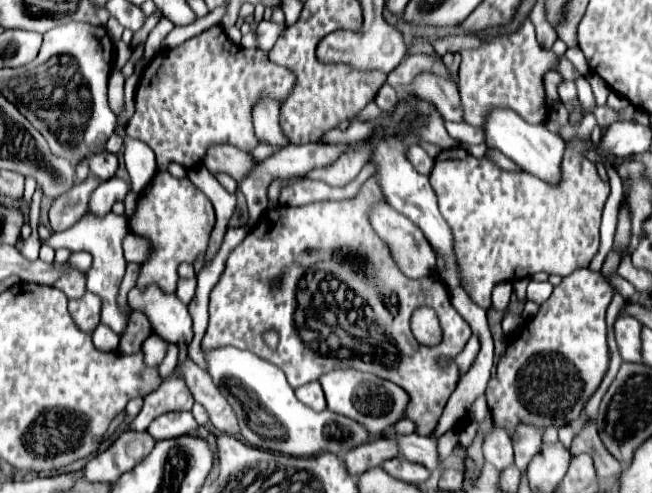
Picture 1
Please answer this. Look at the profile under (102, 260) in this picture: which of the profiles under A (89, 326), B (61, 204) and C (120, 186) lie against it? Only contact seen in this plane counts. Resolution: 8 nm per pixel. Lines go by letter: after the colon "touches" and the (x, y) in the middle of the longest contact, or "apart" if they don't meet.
A: touches (100, 303)
B: touches (72, 225)
C: touches (98, 217)

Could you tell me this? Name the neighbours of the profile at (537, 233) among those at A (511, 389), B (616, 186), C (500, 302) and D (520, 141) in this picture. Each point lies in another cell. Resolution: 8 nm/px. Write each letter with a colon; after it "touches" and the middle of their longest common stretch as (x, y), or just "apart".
A: touches (575, 270)
B: touches (600, 225)
C: touches (494, 287)
D: touches (545, 180)

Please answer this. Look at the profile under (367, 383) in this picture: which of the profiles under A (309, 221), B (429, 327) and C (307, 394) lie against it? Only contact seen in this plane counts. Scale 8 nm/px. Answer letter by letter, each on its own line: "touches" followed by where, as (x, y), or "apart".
A: touches (376, 376)
B: apart
C: touches (323, 393)

